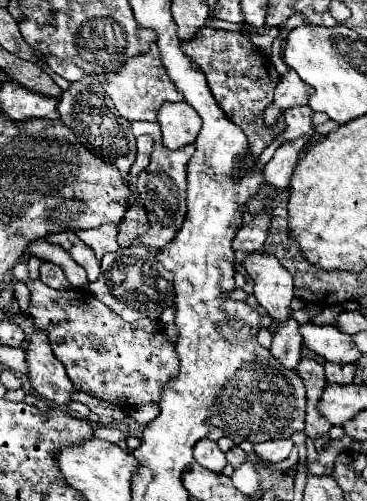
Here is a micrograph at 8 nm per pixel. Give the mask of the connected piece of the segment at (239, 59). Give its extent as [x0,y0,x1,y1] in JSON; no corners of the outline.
[181,26,285,180]

